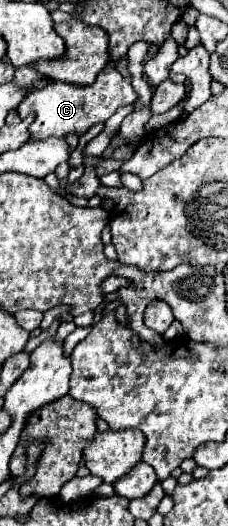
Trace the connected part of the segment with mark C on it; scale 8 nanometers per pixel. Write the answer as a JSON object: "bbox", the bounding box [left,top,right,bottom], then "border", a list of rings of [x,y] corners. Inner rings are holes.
{"bbox":[18,63,138,141],"border":[[[108,63],[106,69],[100,71],[100,75],[96,77],[92,85],[78,87],[78,85],[70,85],[62,81],[52,81],[44,89],[30,91],[24,97],[24,101],[18,105],[18,113],[20,117],[26,117],[30,113],[36,115],[34,123],[30,125],[30,139],[42,141],[46,137],[66,137],[68,133],[76,133],[80,137],[92,125],[106,123],[120,107],[134,105],[136,101],[138,101],[138,95],[134,87],[130,85],[130,79],[118,73],[112,63]]]}

